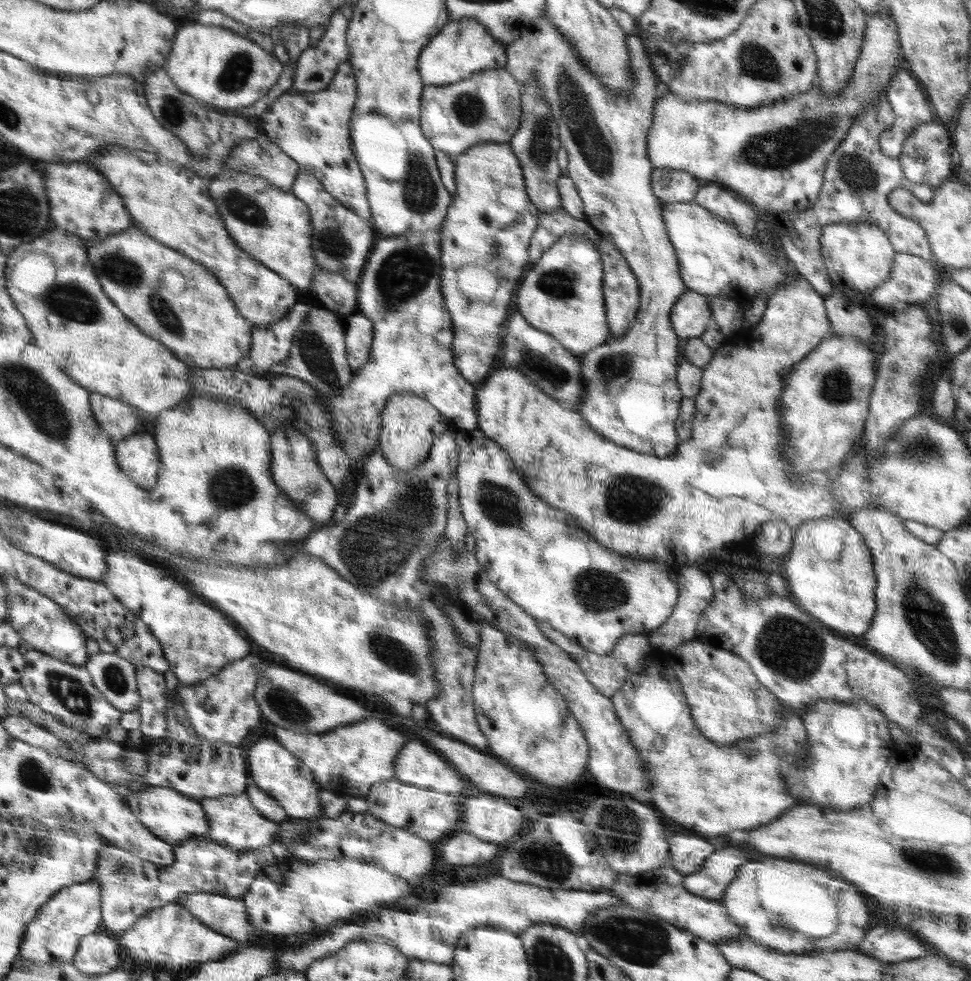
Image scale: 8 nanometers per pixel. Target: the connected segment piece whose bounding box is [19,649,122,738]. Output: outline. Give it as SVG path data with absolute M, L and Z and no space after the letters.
M36 649L28 650L23 657L25 668L19 682L29 700L53 714L66 726L102 738L106 737L107 726L120 720L122 710L110 704L100 689L94 686L85 665L70 664Z

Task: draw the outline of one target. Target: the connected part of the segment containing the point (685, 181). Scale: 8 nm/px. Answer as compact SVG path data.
M655 168L651 174L652 190L663 204L693 201L702 183L693 174L674 168Z

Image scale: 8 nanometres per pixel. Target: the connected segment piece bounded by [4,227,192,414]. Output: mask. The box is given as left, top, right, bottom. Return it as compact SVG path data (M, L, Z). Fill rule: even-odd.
M55 227L44 235L32 239L28 243L21 244L8 256L4 272L4 284L8 295L16 306L17 312L24 318L26 325L32 331L33 337L42 349L45 349L54 362L61 366L65 373L68 373L72 380L77 381L85 389L92 393L102 393L104 396L111 396L118 400L126 401L128 404L137 407L142 414L159 414L162 411L174 408L184 401L190 394L191 365L179 360L170 348L147 336L137 325L113 304L113 301L106 295L101 285L93 263L89 260L89 252L86 249L85 240L77 234ZM44 252L48 254L52 263L56 265L56 280L54 286L44 292L42 297L33 298L27 296L14 288L10 282L10 271L12 267L26 253Z

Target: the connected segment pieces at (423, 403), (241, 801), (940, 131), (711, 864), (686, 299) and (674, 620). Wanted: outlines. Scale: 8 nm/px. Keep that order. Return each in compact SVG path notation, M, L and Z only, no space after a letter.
M396 393L386 401L380 413L381 428L379 433L379 448L386 462L398 471L412 469L428 456L432 442L439 438L451 425L442 413L426 401L424 397L414 393Z
M245 793L237 796L204 798L200 802L210 824L207 836L217 844L232 848L234 851L245 851L269 846L277 840L276 834L280 832L280 823L262 816Z
M930 120L926 124L918 124L914 132L906 138L898 161L902 165L904 176L911 183L928 185L933 188L939 187L949 180L952 170L951 152L953 150L952 140L947 132L947 125L939 120Z
M726 846L715 852L704 862L699 872L684 875L684 888L698 896L719 900L724 896L728 884L738 874L738 868L755 861L746 854L746 849Z
M690 290L677 301L670 320L672 329L683 342L699 338L712 325L710 304L706 295Z
M682 566L678 568L678 572L679 596L676 606L670 618L661 627L648 634L651 646L656 646L656 648L662 646L666 650L672 650L672 648L676 648L681 643L691 640L694 636L696 625L700 620L700 613L704 612L704 609L708 607L708 603L714 597L714 588L710 576L706 575L698 567Z

